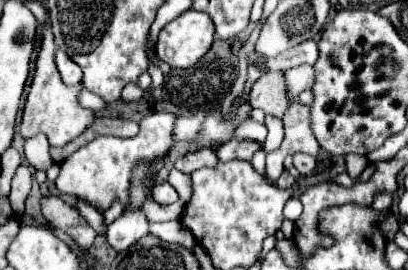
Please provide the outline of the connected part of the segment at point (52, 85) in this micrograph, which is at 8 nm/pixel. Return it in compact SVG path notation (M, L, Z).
M43 28L43 44L41 44L41 52L37 56L37 66L35 66L35 76L31 82L31 92L27 96L25 108L23 108L23 120L21 120L21 134L25 138L35 136L37 132L43 132L49 138L51 146L65 146L67 142L71 142L73 138L77 138L79 134L83 134L87 130L87 126L95 120L95 112L83 108L77 102L77 94L79 94L79 86L65 86L57 66L55 66L55 42L53 42L53 34L51 28Z

